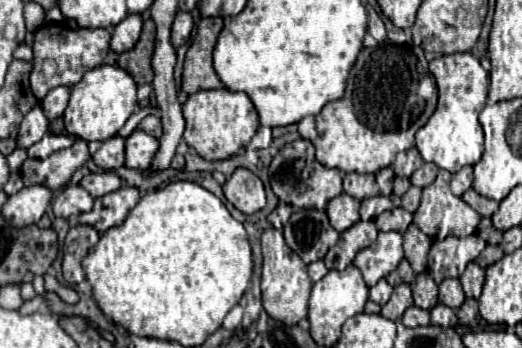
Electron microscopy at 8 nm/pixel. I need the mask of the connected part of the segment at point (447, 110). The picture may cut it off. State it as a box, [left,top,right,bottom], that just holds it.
[416,53,488,173]

